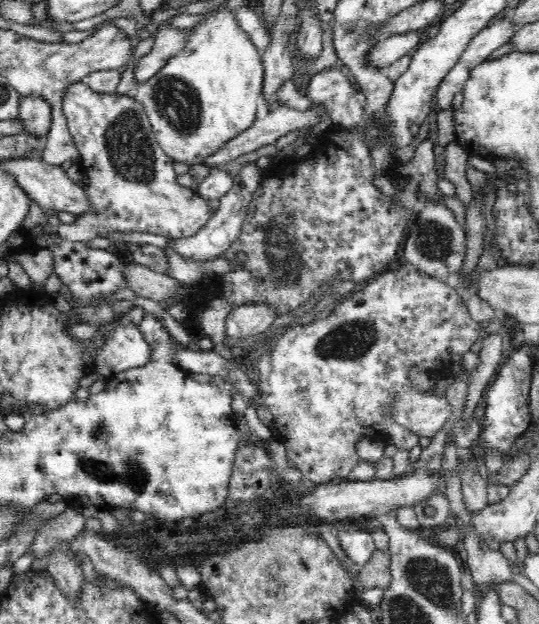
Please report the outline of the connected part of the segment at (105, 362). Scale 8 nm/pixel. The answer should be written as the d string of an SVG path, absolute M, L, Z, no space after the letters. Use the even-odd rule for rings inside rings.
M133 322L117 324L104 337L105 343L93 355L94 372L112 380L129 369L145 367L151 359L149 344Z

